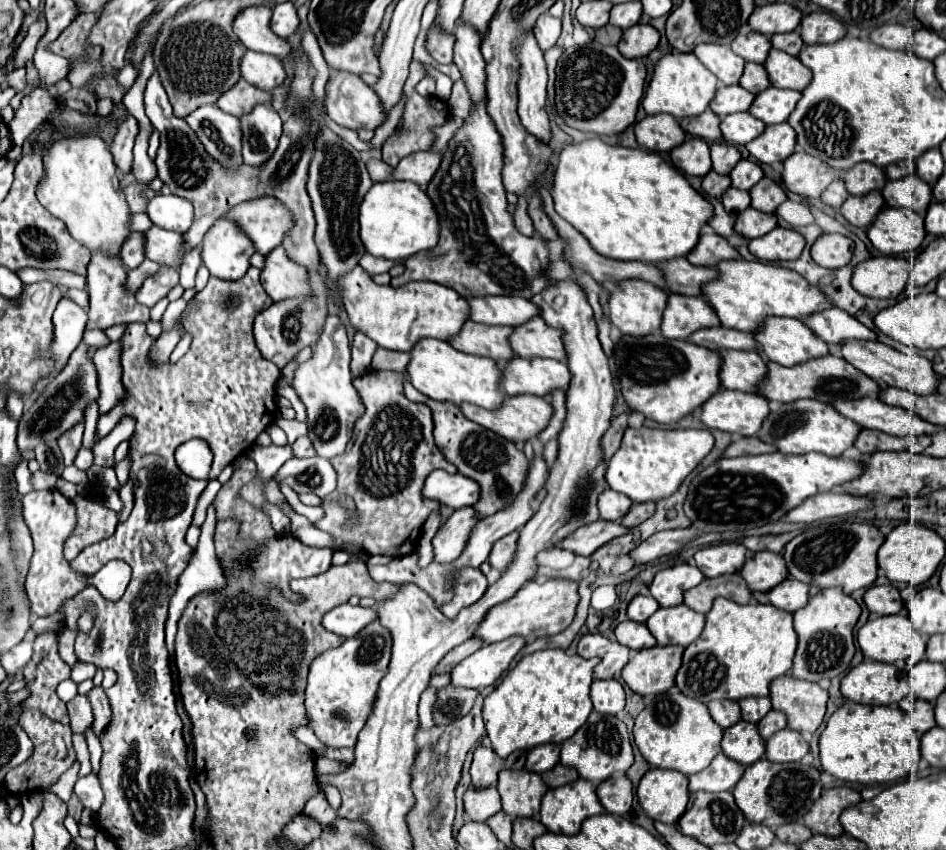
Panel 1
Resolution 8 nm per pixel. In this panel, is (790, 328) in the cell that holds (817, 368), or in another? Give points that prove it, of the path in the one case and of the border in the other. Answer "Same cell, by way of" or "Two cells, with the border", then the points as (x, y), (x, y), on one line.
Two cells, with the border (767, 361), (779, 363), (784, 365), (784, 367), (793, 367), (812, 359), (825, 357), (831, 352)

